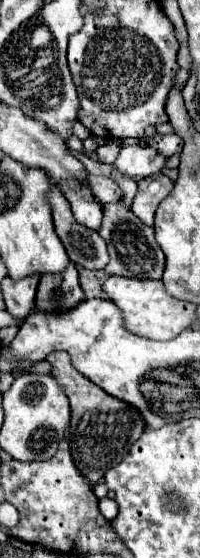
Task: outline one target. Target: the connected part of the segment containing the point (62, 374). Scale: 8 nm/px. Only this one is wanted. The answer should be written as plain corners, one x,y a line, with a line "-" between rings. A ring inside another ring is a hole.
55,352
55,354
49,354
45,360
51,364
51,376
59,382
59,386
63,388
71,404
71,428
69,428
67,440
69,440
73,462
77,470
87,478
87,482
95,486
103,480
103,474
111,466
123,460
123,456
127,454
127,448
131,448
133,442
143,434
143,428
145,428
143,418
133,406
109,396
105,390
101,390
83,374
79,374
71,366
69,354

